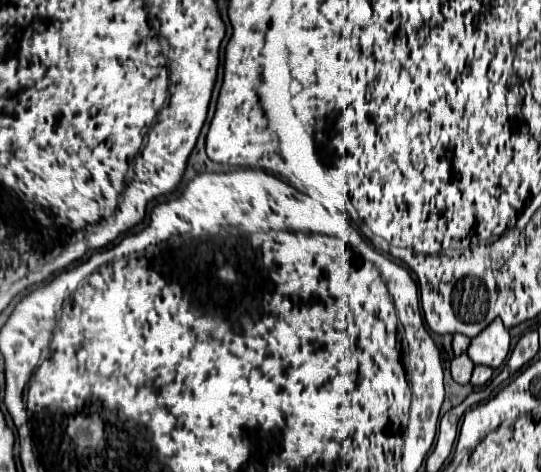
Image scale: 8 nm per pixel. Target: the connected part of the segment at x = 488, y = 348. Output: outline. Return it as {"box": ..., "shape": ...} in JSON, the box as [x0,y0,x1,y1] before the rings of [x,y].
{"box":[468,318,510,368],"shape":[[[496,318],[486,330],[482,330],[468,348],[468,356],[474,364],[484,364],[490,368],[498,368],[510,352],[510,334],[504,328],[502,320]]]}

